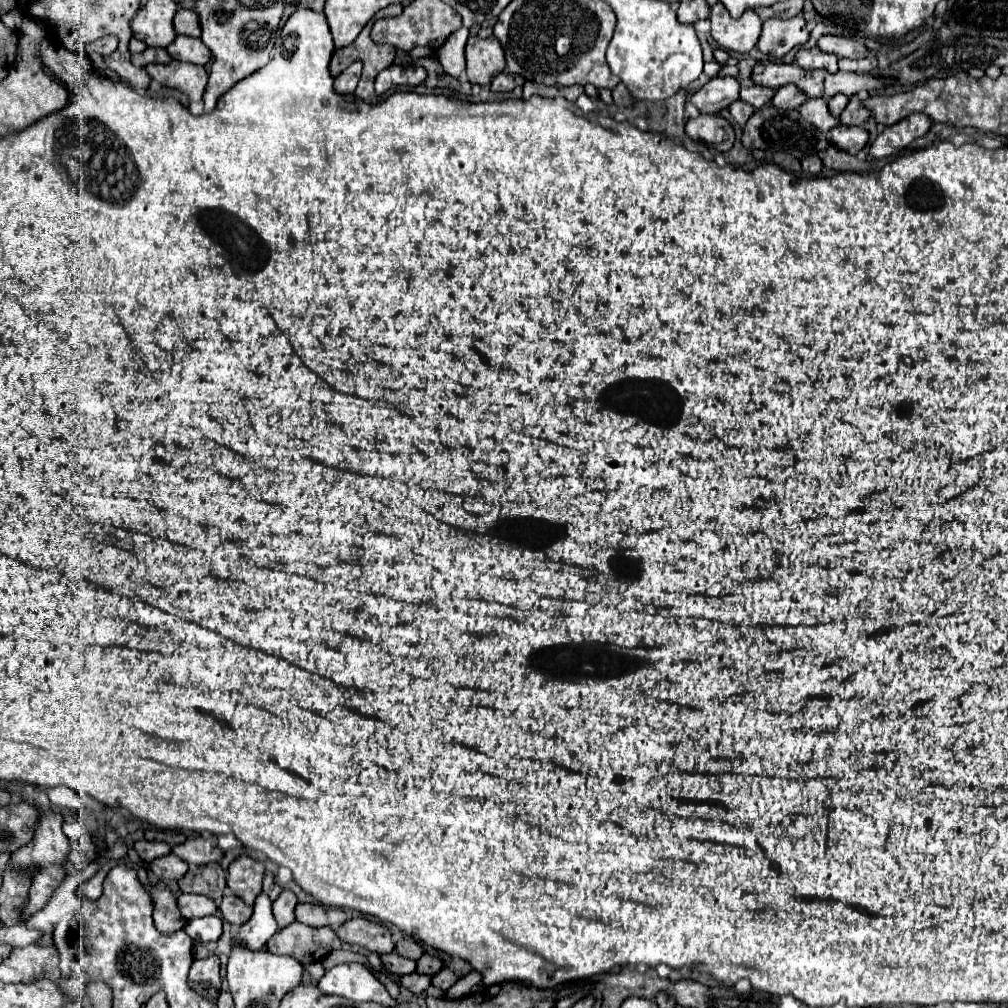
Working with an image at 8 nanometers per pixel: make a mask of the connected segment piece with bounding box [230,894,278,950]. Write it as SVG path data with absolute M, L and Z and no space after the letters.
M260 894L254 904L252 918L238 928L238 932L232 936L230 946L246 946L248 950L260 950L270 936L278 930L270 900L266 894Z

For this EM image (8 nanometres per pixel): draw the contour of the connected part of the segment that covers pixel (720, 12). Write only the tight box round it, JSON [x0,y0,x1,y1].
[710,2,762,52]

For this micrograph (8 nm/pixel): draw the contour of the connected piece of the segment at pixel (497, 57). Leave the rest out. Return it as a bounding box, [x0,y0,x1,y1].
[466,36,506,84]

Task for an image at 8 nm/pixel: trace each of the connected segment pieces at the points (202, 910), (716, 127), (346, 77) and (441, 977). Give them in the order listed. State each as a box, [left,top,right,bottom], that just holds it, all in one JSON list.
[[178,894,218,920],[686,114,734,152],[334,60,362,94],[432,968,458,990]]

